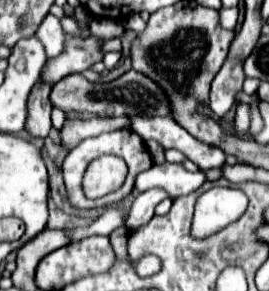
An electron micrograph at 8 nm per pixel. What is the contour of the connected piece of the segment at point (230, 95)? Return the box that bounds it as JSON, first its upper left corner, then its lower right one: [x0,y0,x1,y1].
[210,57,244,119]

